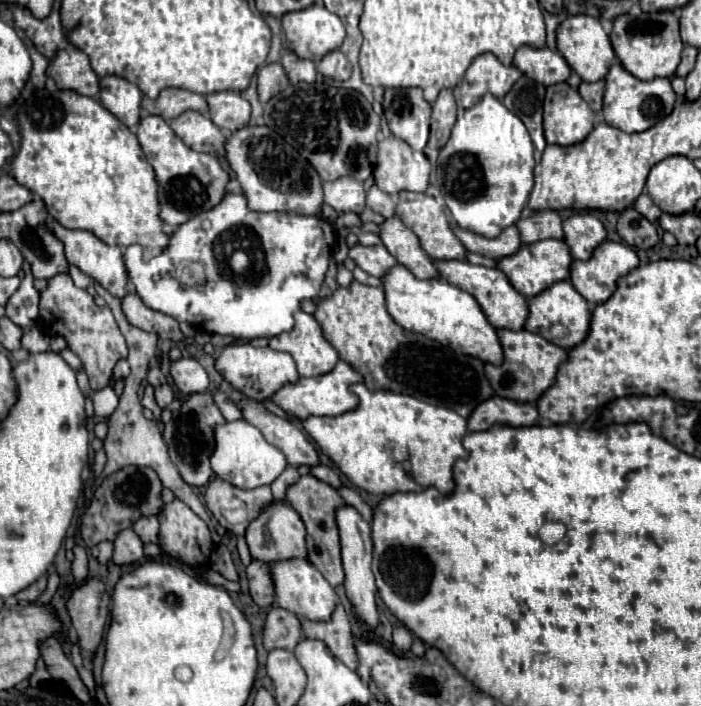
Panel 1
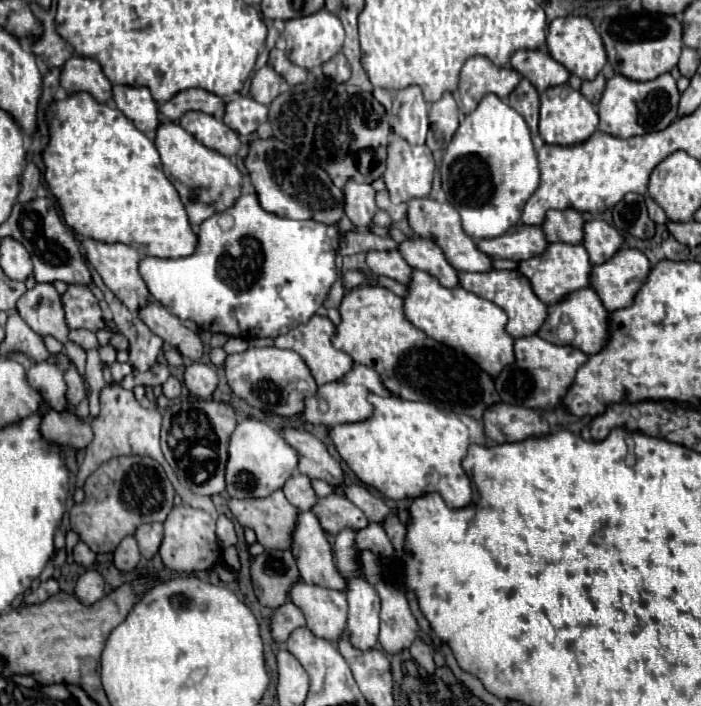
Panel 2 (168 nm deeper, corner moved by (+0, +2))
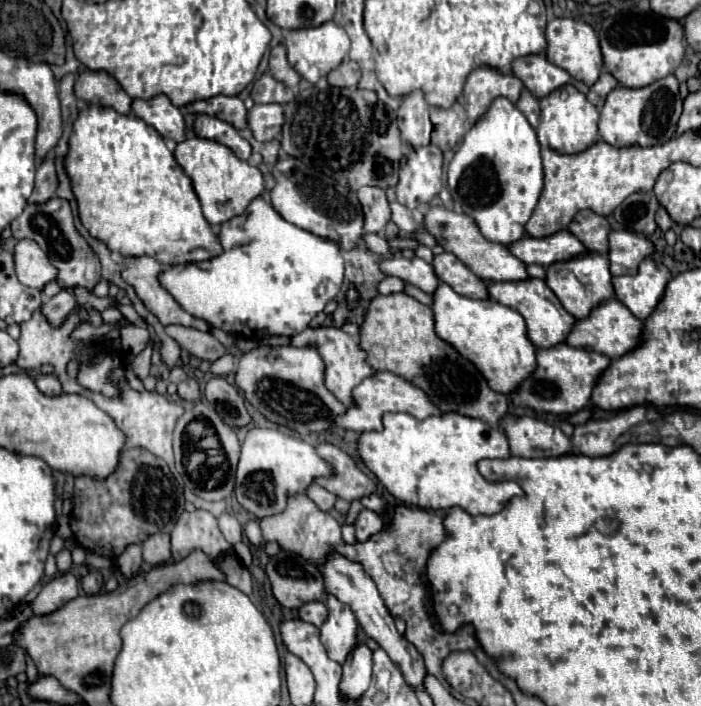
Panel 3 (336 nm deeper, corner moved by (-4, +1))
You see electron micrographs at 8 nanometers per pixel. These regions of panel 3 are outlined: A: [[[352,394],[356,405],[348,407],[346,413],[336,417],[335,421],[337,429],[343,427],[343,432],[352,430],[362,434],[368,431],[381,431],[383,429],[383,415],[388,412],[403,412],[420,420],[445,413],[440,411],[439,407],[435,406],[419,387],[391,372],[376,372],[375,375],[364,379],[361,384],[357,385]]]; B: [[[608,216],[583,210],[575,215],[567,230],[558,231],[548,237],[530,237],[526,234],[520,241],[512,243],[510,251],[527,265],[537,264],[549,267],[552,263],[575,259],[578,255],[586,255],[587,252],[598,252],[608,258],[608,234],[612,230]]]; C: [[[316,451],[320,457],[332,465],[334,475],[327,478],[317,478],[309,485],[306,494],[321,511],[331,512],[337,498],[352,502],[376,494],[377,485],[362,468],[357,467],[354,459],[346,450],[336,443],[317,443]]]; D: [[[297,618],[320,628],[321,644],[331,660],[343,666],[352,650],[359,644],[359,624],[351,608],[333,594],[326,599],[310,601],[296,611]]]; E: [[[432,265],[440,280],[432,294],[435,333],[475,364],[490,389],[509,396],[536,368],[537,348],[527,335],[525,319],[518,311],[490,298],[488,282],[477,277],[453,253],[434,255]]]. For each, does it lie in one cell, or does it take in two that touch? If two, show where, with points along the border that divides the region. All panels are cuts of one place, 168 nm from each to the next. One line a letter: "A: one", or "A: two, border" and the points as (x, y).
A: one
B: two, border (567, 230), (579, 241), (588, 251)
C: two, border (316, 482), (327, 489), (337, 497)
D: two, border (324, 600), (327, 607), (327, 617), (320, 627)
E: two, border (440, 282), (446, 282), (460, 294), (472, 298), (489, 298)

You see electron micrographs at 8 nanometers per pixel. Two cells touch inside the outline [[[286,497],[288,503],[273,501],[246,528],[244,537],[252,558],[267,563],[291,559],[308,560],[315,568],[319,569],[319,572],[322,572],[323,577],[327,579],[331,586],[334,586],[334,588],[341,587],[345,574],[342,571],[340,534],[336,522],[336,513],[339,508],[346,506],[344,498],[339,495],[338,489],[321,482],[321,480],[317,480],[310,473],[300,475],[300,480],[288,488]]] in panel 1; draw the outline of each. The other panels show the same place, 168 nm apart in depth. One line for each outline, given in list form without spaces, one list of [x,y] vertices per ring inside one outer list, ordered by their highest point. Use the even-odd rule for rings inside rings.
[[[310,473],[300,475],[300,480],[288,488],[286,497],[288,504],[299,513],[306,526],[308,532],[306,537],[308,561],[319,569],[319,572],[322,572],[323,577],[327,579],[331,586],[334,586],[334,588],[341,587],[345,574],[342,571],[340,534],[336,522],[336,513],[339,508],[346,506],[344,498],[339,495],[338,489],[317,480]]]
[[[273,501],[270,506],[265,507],[261,514],[250,522],[244,533],[252,558],[267,563],[291,559],[308,560],[307,536],[306,526],[299,513],[288,503],[278,501]]]

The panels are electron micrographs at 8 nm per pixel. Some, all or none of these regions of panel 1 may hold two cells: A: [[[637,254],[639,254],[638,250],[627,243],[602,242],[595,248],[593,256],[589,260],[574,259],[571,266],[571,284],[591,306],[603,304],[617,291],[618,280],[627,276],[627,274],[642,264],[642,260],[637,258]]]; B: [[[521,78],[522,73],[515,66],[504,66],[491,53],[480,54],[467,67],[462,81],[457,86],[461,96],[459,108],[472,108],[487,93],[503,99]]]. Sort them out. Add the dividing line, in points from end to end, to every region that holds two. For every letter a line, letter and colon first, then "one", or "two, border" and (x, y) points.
A: one
B: one

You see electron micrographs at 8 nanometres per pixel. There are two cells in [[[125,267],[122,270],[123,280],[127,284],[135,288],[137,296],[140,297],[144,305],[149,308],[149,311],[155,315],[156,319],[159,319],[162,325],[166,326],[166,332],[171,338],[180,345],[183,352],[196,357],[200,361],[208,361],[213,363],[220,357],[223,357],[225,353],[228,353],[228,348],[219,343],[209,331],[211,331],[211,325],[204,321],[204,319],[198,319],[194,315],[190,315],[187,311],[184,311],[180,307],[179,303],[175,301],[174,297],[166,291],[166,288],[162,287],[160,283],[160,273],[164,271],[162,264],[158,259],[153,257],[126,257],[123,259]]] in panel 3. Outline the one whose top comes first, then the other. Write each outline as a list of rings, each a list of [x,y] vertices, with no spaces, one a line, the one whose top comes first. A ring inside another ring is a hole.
[[[144,256],[126,257],[123,260],[123,280],[135,288],[137,296],[162,325],[184,325],[203,332],[211,331],[211,325],[207,321],[184,311],[166,288],[162,287],[160,273],[165,268],[158,259]]]
[[[166,325],[166,332],[180,345],[183,352],[200,361],[213,363],[228,353],[228,348],[225,348],[221,342],[219,343],[209,332],[184,325]]]

